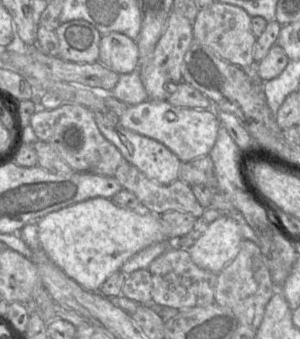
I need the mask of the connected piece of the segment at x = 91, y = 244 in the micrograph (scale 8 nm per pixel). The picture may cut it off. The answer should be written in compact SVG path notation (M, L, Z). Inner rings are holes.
M95 197L51 212L37 221L40 247L67 276L89 291L99 291L104 281L134 254L166 239L161 214L116 206L111 199Z

